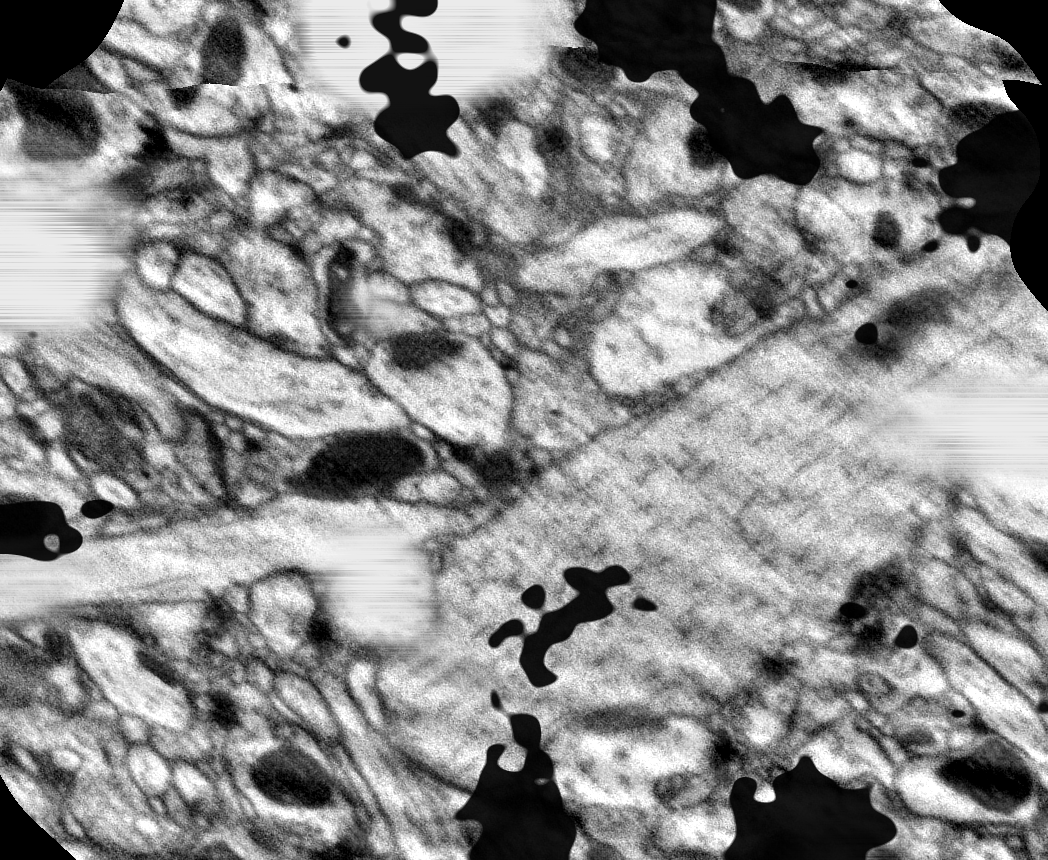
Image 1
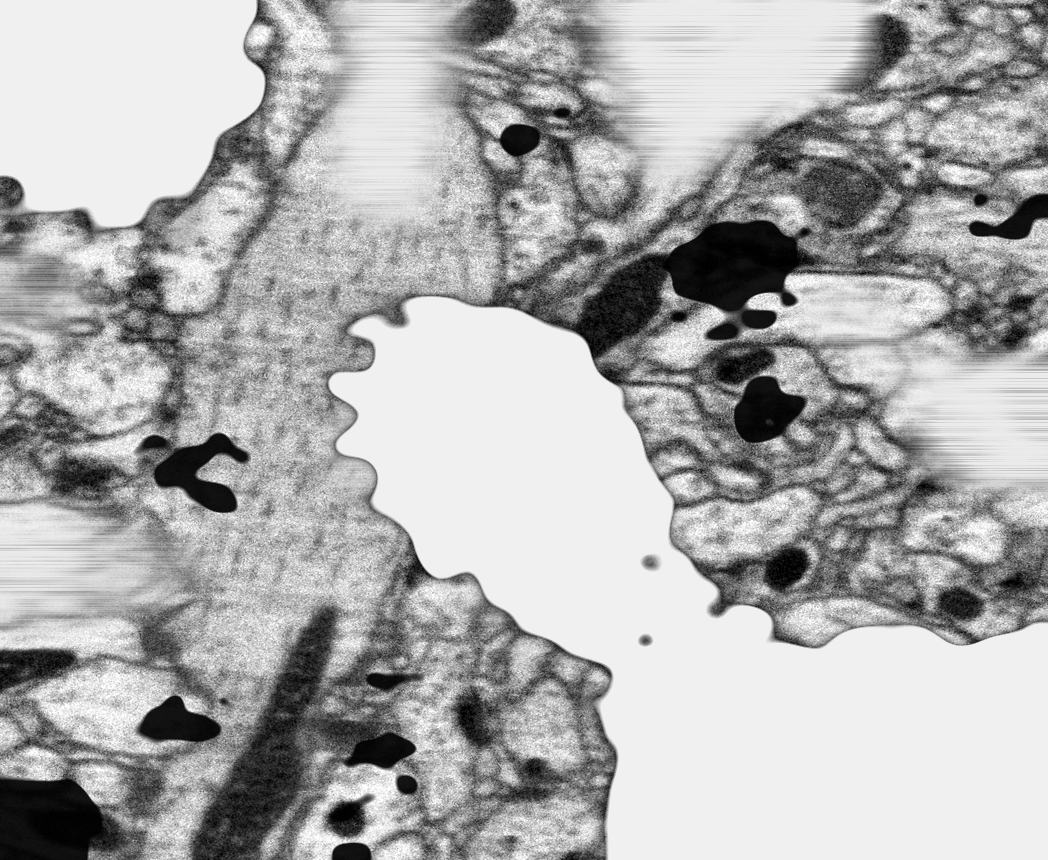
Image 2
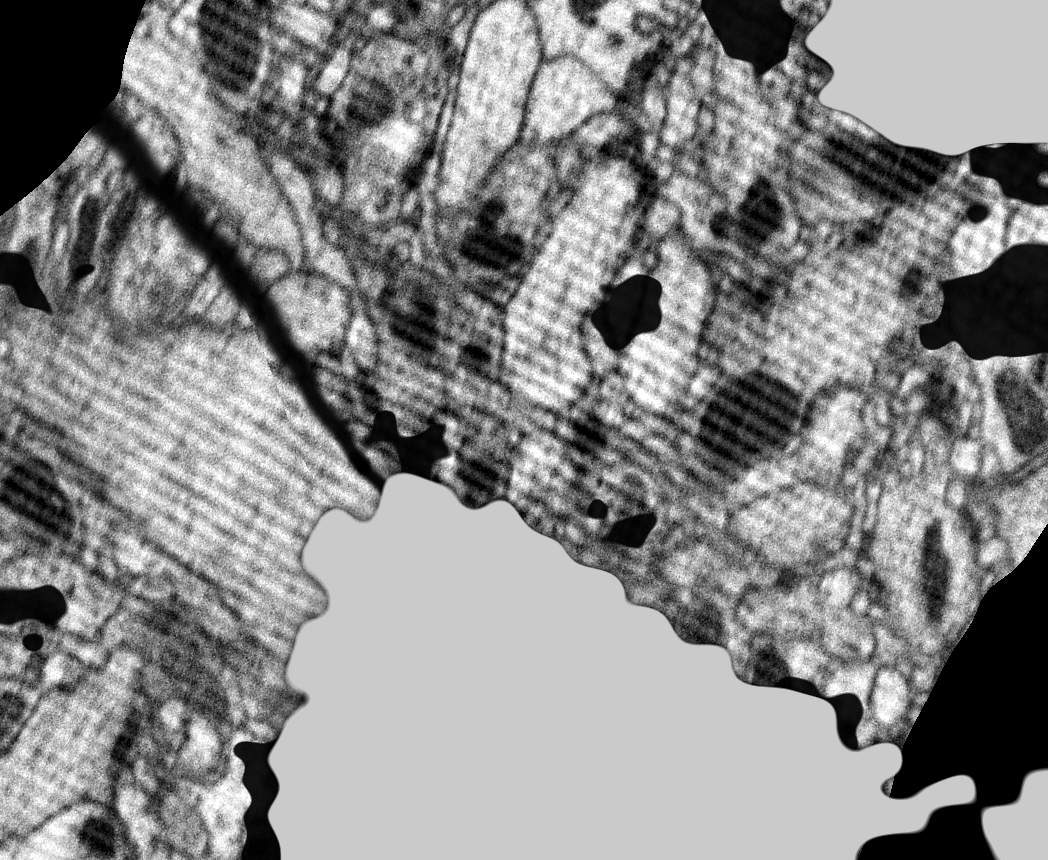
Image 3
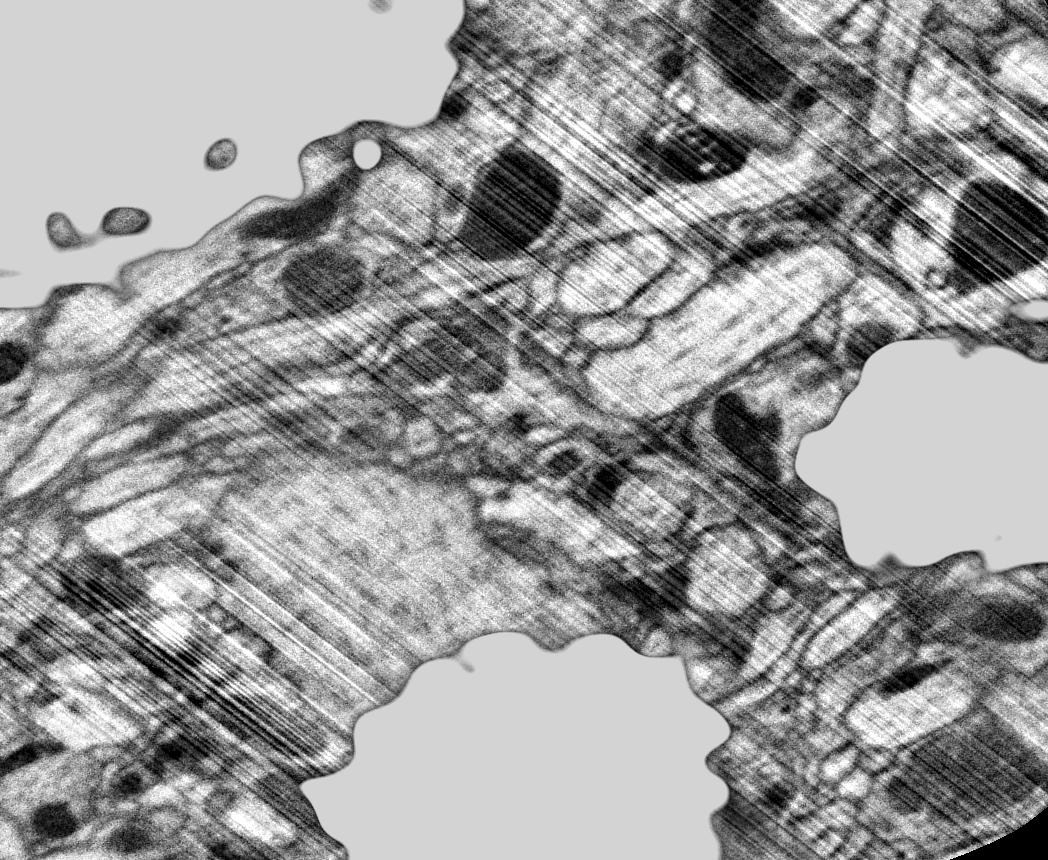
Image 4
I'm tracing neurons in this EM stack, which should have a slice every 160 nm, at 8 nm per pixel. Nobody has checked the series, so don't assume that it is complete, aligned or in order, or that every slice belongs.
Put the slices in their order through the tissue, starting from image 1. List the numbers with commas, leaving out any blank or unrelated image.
1, 2, 3, 4

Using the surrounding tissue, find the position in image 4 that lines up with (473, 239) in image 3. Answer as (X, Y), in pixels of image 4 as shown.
(750, 429)

